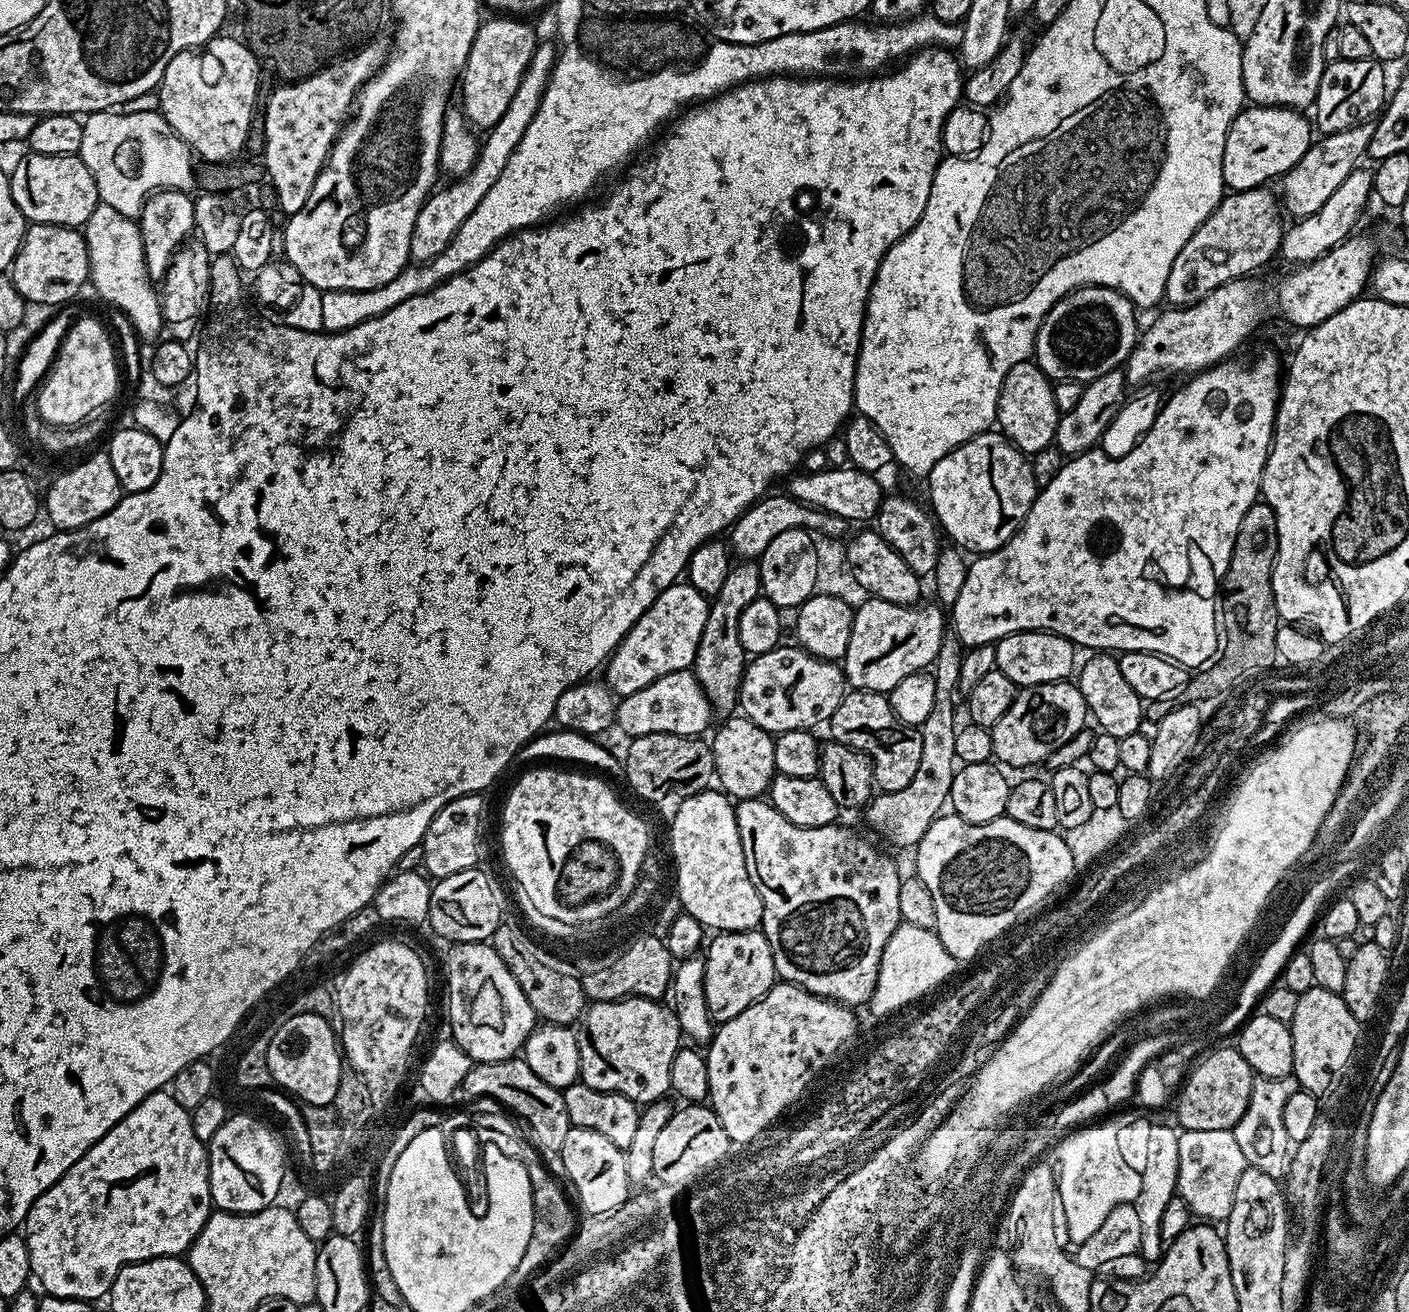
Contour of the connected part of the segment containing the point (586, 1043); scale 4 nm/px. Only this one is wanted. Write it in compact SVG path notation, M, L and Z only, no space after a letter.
M625 996L622 1000L587 1005L582 1017L584 1029L579 1029L580 1080L586 1086L603 1092L617 1092L630 1098L638 1106L655 1104L669 1095L670 1066L674 1066L674 1054L682 1047L682 1033L678 1018L667 1003L647 1000L644 996Z

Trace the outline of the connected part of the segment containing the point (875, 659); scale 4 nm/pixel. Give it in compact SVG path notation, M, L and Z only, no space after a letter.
M871 598L855 609L850 646L846 646L842 661L847 687L857 692L887 694L906 678L906 674L923 672L934 665L946 629L946 616L935 603L932 604L920 608Z

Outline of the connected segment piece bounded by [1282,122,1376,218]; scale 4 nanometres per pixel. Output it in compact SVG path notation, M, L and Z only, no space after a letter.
M1365 122L1355 124L1353 128L1347 128L1341 132L1321 135L1312 147L1306 150L1303 158L1290 171L1284 173L1282 177L1283 211L1287 215L1289 212L1292 218L1303 218L1322 210L1322 205L1329 200L1330 194L1334 194L1334 190L1343 188L1346 178L1350 178L1358 156L1367 153L1370 142L1374 138L1375 129L1375 123Z

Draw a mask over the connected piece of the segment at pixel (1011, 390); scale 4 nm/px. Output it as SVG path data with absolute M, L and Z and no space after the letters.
M1031 359L1015 364L1002 382L996 407L996 424L1014 447L1025 454L1035 454L1055 441L1056 427L1062 415L1055 404L1053 381Z

